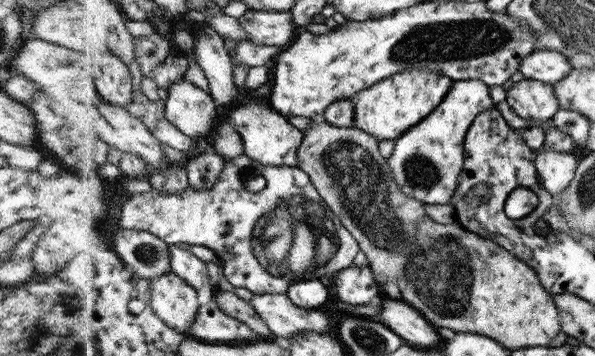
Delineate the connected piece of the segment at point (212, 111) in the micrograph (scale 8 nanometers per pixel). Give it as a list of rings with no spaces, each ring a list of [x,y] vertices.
[[[185,77],[168,91],[167,118],[180,130],[194,139],[215,131],[219,105],[211,92]]]

